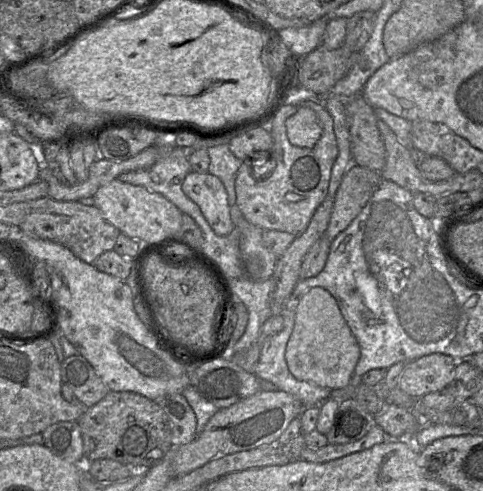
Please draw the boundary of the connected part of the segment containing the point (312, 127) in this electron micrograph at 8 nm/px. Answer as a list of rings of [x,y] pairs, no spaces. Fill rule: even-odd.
[[[300,106],[285,122],[289,142],[299,148],[313,148],[322,134],[322,127],[314,110]]]

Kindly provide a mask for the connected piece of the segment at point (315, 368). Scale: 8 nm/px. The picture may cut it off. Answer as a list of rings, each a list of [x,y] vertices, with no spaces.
[[[322,287],[308,289],[296,305],[295,324],[285,349],[285,360],[290,373],[297,380],[341,389],[353,381],[359,358],[359,344],[335,298]]]

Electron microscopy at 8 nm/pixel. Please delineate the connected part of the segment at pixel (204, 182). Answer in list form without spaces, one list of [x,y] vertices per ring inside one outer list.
[[[190,171],[182,183],[182,190],[198,205],[202,215],[217,235],[226,236],[234,229],[227,192],[218,177],[209,172]]]

